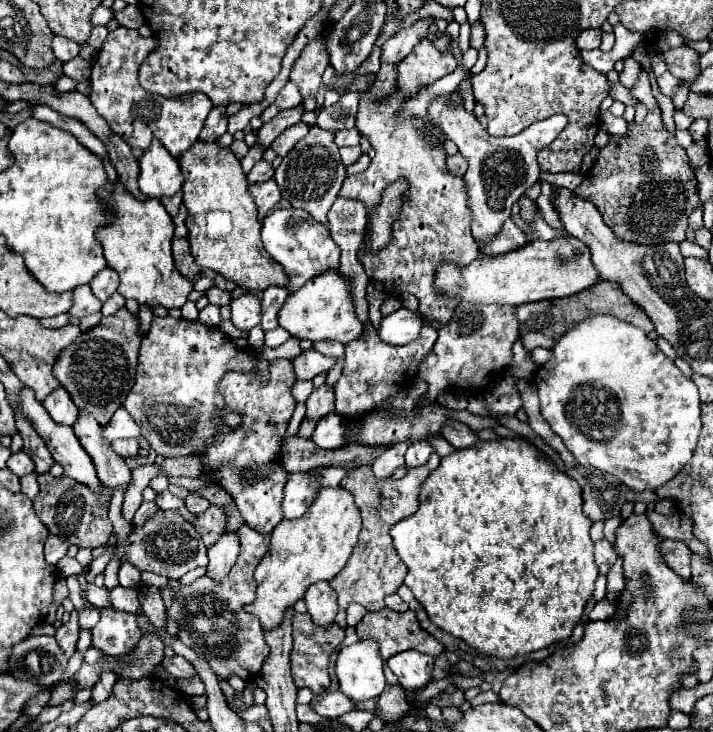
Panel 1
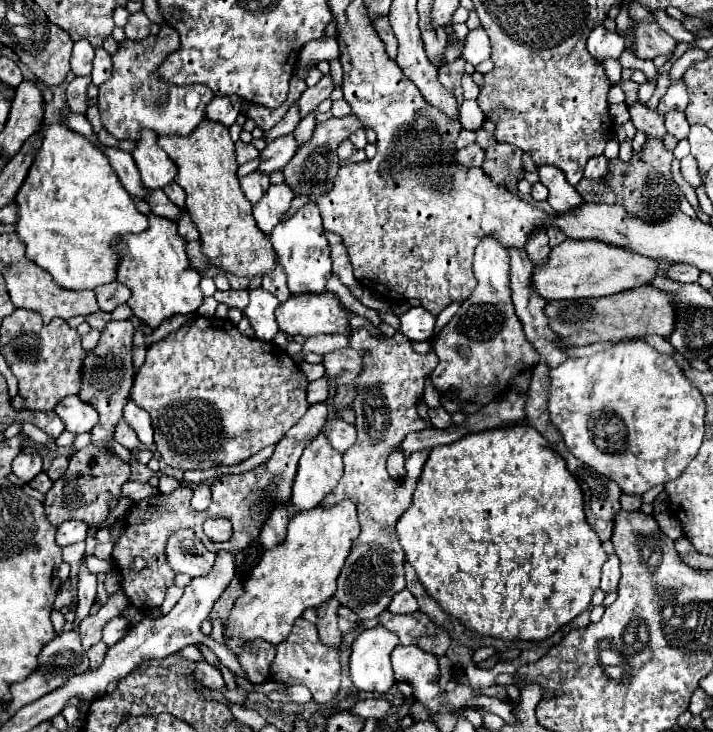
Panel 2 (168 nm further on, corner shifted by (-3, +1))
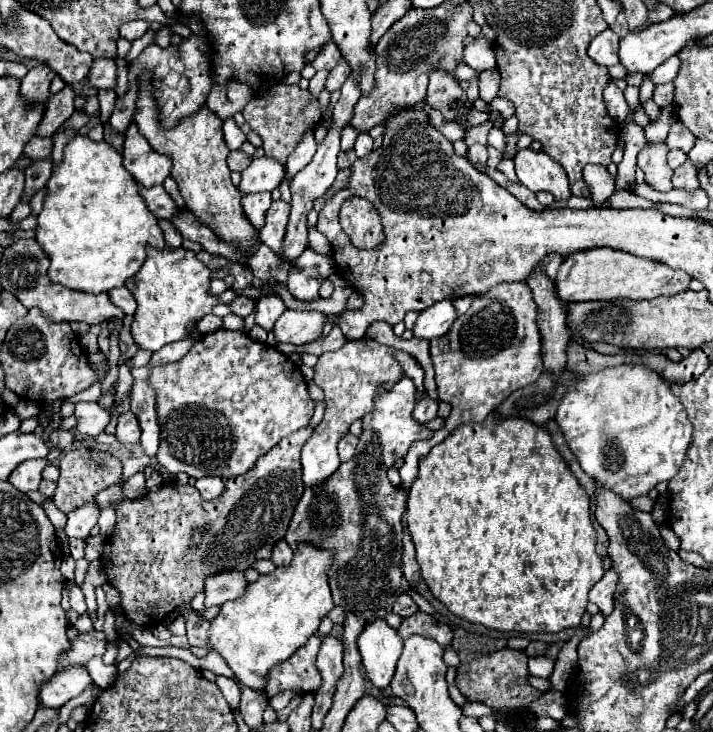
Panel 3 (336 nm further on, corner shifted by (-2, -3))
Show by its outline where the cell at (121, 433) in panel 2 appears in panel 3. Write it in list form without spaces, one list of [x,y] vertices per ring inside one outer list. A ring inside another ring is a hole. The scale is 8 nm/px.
[[[132,412],[120,414],[118,426],[116,426],[116,438],[120,442],[138,442],[140,440],[140,424]]]

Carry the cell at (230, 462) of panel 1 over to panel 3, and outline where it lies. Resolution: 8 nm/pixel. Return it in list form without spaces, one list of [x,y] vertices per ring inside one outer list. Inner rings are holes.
[[[280,540],[276,546],[274,546],[274,550],[272,550],[272,562],[276,564],[276,566],[288,566],[290,562],[292,562],[292,550],[290,550],[290,546],[284,542],[284,540]]]

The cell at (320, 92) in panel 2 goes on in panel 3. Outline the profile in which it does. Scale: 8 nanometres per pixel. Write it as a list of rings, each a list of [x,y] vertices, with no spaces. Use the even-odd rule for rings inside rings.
[[[340,58],[340,62],[336,64],[336,68],[332,68],[330,74],[328,74],[328,80],[326,80],[326,88],[328,88],[328,92],[340,90],[348,76],[350,76],[350,66],[346,66],[344,58]]]

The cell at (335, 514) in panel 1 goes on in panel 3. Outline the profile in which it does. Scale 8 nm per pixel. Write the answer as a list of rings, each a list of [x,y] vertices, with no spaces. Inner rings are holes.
[[[300,546],[290,566],[280,566],[272,574],[260,576],[242,598],[222,604],[220,614],[212,620],[208,644],[226,660],[238,682],[262,692],[270,670],[288,660],[318,632],[322,618],[334,608],[326,576],[330,564],[330,552]]]

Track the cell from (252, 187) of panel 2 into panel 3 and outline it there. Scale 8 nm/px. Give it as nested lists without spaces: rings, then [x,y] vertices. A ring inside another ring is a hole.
[[[268,192],[262,194],[244,194],[242,196],[242,210],[246,214],[246,218],[250,220],[250,224],[256,228],[256,232],[260,232],[260,228],[264,226],[264,218],[266,218],[266,210],[270,208],[272,198]]]

